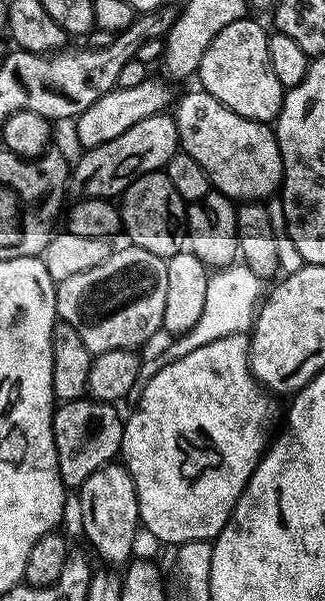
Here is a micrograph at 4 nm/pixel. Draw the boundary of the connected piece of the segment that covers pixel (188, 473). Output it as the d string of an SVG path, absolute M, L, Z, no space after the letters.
M247 333L216 338L216 342L181 353L177 358L141 385L138 405L122 426L120 453L121 463L132 474L136 486L141 527L145 531L147 528L160 543L171 546L197 540L212 542L220 535L280 424L278 404L274 401L277 399L258 383L250 369Z

